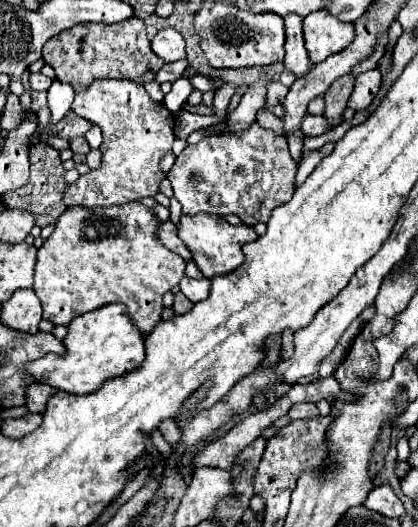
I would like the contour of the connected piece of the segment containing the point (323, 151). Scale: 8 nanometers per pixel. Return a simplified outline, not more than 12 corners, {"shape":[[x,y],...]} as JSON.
{"shape":[[327,142],[319,150],[309,150],[301,158],[295,184],[307,180],[313,168],[331,154],[335,142]]}

